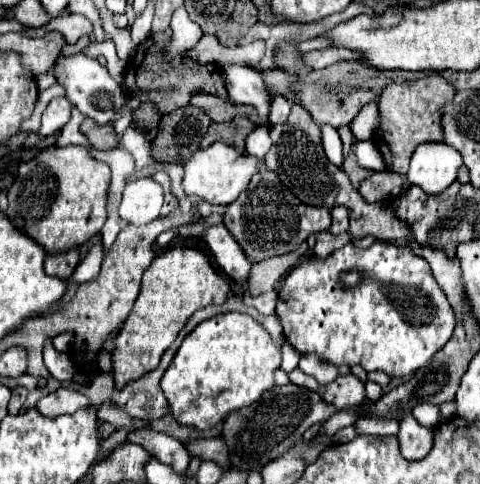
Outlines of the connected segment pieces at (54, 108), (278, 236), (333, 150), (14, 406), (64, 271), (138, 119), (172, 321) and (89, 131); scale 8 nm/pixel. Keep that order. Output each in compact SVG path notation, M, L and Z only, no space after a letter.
M53 98L41 114L39 134L49 136L59 132L71 118L71 102L67 98Z
M263 168L251 178L247 190L241 192L241 196L227 206L223 224L233 234L243 254L251 260L251 264L255 264L271 256L295 252L301 242L307 240L307 236L323 232L331 226L331 214L329 208L301 204L293 194L289 194L289 190L285 190L285 186L281 186L277 174Z
M323 124L321 126L321 144L323 144L323 150L327 154L327 158L335 164L335 166L341 166L341 140L335 138L335 128L333 126L327 126Z
M17 386L13 390L13 396L9 400L9 414L19 414L23 410L23 404L25 404L25 398L27 398L27 388L21 388Z
M69 250L69 252L65 252L65 254L47 256L43 264L45 264L45 266L43 266L43 268L45 268L45 274L57 276L57 278L61 278L61 280L67 280L67 278L73 274L75 266L79 264L79 252L77 252L77 250Z
M143 102L143 104L133 112L133 124L135 124L139 130L143 130L149 140L155 138L159 120L161 120L161 114L159 114L159 110L157 110L151 102Z
M175 246L159 254L145 270L139 298L113 340L111 362L115 386L123 388L133 382L133 378L141 378L143 374L155 370L163 352L173 344L189 316L207 304L223 304L229 290L229 282L215 272L209 258L201 250Z
M85 118L83 124L81 124L81 132L89 138L91 146L97 148L97 150L111 150L111 148L115 148L115 144L117 144L115 130L113 130L111 124L99 126L99 124L93 122L91 118Z

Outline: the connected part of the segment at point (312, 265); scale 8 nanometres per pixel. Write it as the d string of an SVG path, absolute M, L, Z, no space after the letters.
M383 242L365 250L347 244L325 260L305 260L285 278L277 298L277 316L285 340L297 352L317 354L335 366L361 364L367 372L381 370L391 378L425 366L447 344L457 324L429 264L407 246Z

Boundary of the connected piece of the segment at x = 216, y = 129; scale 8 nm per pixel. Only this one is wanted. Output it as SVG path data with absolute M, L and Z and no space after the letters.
M247 116L235 118L235 120L227 122L227 124L211 124L209 130L205 132L203 140L201 140L201 148L207 148L207 146L211 146L217 140L223 140L225 144L243 148L245 146L245 138L247 138L247 134L253 128L255 128L255 124Z

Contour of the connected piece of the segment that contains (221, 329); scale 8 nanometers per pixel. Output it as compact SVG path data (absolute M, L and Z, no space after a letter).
M239 312L217 314L209 320L203 320L181 344L175 354L169 370L161 378L161 388L171 406L171 414L187 426L195 426L199 430L213 428L219 424L229 412L253 404L265 390L273 388L275 378L273 372L281 364L281 348L277 348L269 336L269 332L251 316Z

